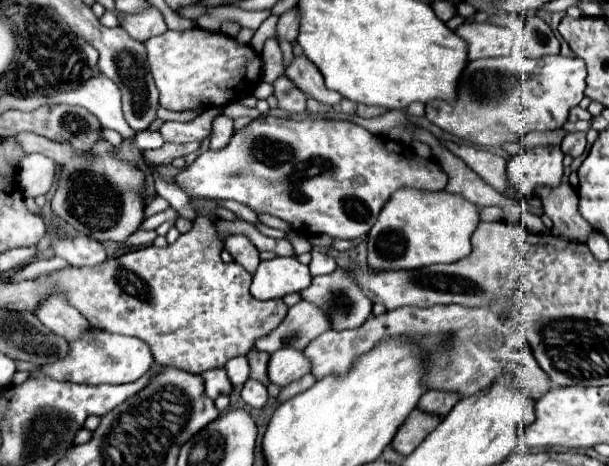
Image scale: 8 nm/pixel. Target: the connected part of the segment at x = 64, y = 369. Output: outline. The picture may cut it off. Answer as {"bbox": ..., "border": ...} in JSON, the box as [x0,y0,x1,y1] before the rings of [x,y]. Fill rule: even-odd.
{"bbox":[32,330,154,384],"border":[[[90,330],[84,338],[70,342],[70,354],[64,362],[54,362],[52,366],[42,366],[40,370],[32,372],[32,378],[50,376],[64,382],[76,384],[128,384],[142,378],[154,366],[154,358],[148,346],[136,338],[108,334],[104,330]]]}

